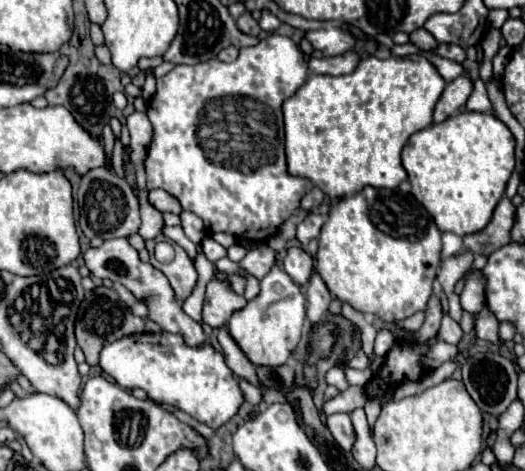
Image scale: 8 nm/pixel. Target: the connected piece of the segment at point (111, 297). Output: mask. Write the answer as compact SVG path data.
M98 286L94 290L90 290L80 308L78 308L78 318L76 318L76 342L82 348L86 362L90 366L98 364L98 354L104 348L104 344L110 344L118 338L130 336L130 334L140 334L144 330L144 318L138 318L134 314L130 314L122 304L120 298L116 294L116 290L106 288L106 286Z

